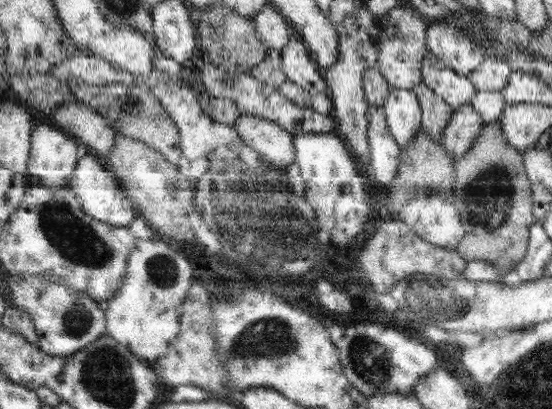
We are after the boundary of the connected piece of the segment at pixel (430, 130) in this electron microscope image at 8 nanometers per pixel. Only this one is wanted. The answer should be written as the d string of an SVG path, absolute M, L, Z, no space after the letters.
M423 82L417 84L413 91L419 99L421 130L434 142L441 142L454 109Z

